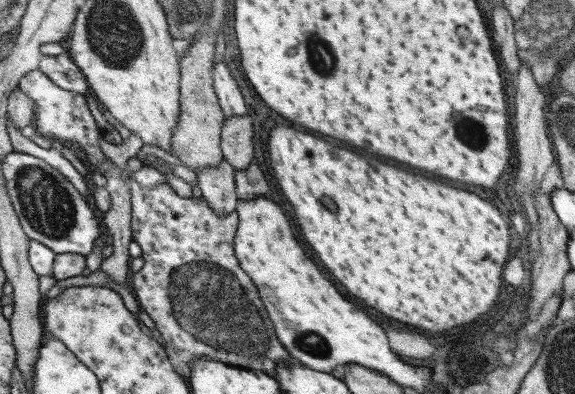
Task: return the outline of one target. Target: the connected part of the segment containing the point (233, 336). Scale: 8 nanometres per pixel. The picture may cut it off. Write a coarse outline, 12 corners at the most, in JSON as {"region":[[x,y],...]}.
{"region":[[127,180],[130,275],[185,377],[294,361],[233,246],[235,211]]}

